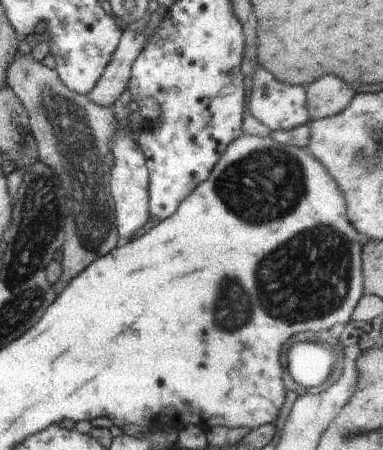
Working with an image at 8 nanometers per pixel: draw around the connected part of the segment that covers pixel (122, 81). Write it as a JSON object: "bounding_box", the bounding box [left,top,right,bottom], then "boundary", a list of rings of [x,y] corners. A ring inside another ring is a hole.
{"bounding_box":[90,29,146,107],"boundary":[[[129,29],[124,32],[120,47],[112,59],[107,72],[96,89],[90,93],[90,99],[100,107],[112,107],[128,89],[132,79],[134,64],[140,57],[140,52],[146,43],[145,29]]]}

